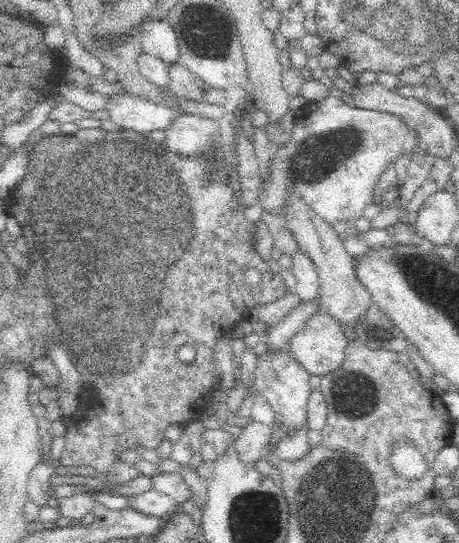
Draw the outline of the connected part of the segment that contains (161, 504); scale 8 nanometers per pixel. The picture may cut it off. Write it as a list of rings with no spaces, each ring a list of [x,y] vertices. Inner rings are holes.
[[[154,489],[128,496],[128,505],[126,506],[137,514],[154,519],[166,517],[179,507],[180,505],[171,496],[156,492]]]

